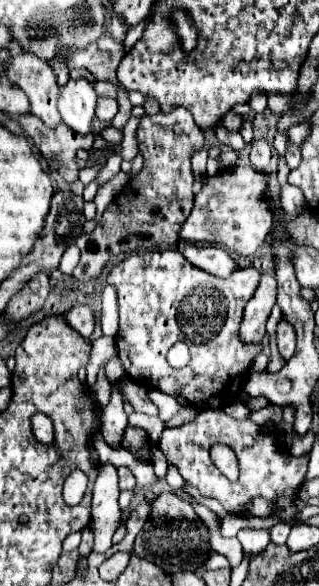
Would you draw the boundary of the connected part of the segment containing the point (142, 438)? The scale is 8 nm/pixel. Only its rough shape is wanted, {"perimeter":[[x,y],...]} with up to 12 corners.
{"perimeter":[[127,426],[123,448],[141,462],[153,458],[143,428]]}

